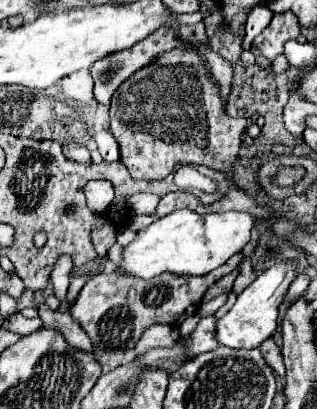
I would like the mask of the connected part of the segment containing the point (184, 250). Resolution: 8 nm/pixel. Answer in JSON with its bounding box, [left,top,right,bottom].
[115,209,255,279]

